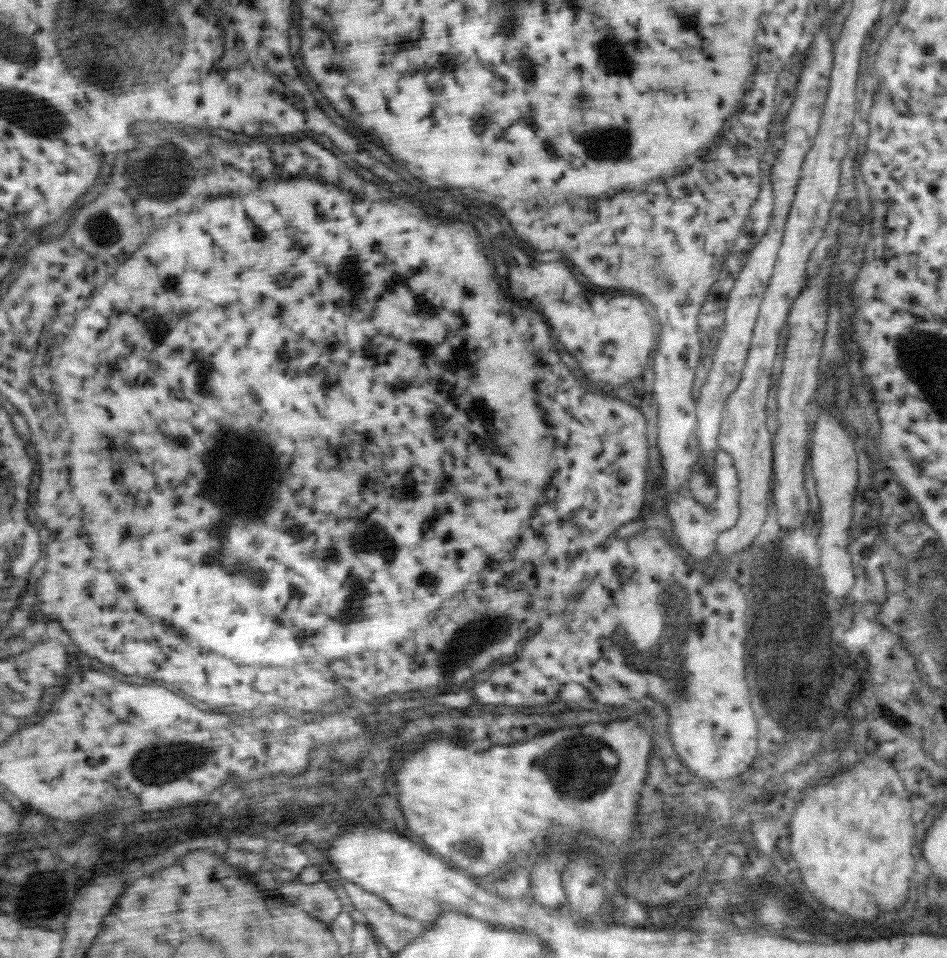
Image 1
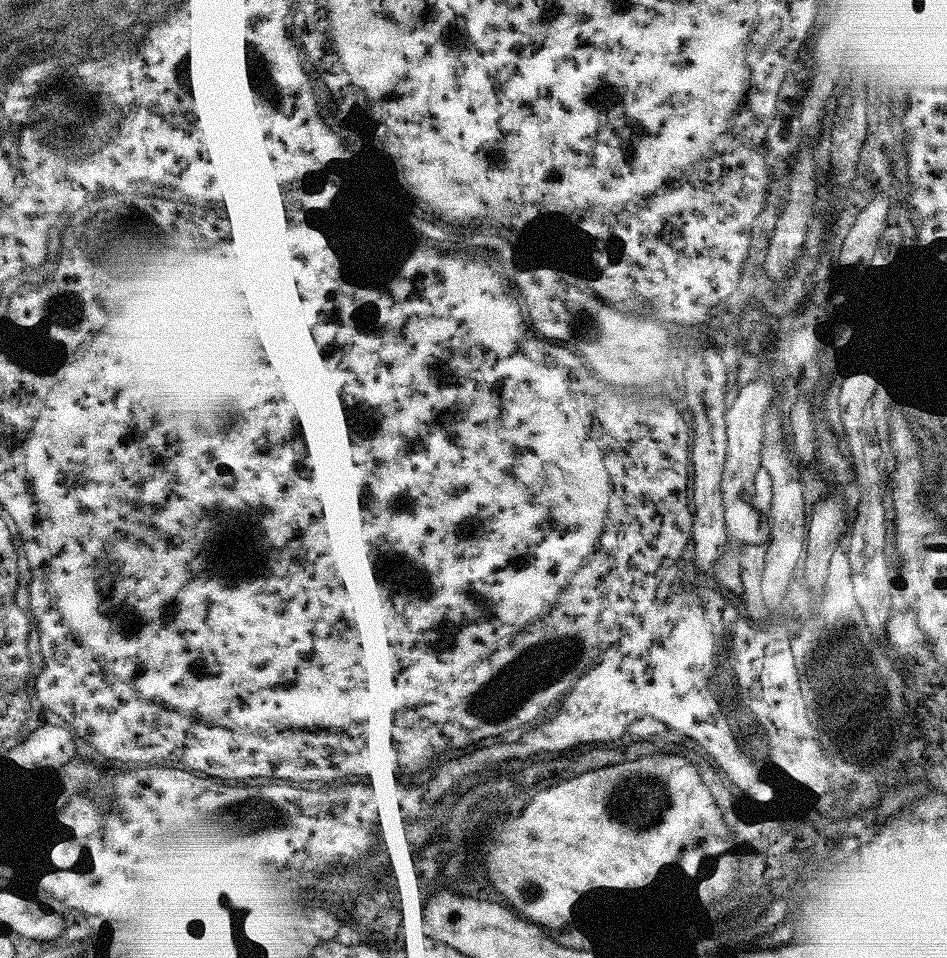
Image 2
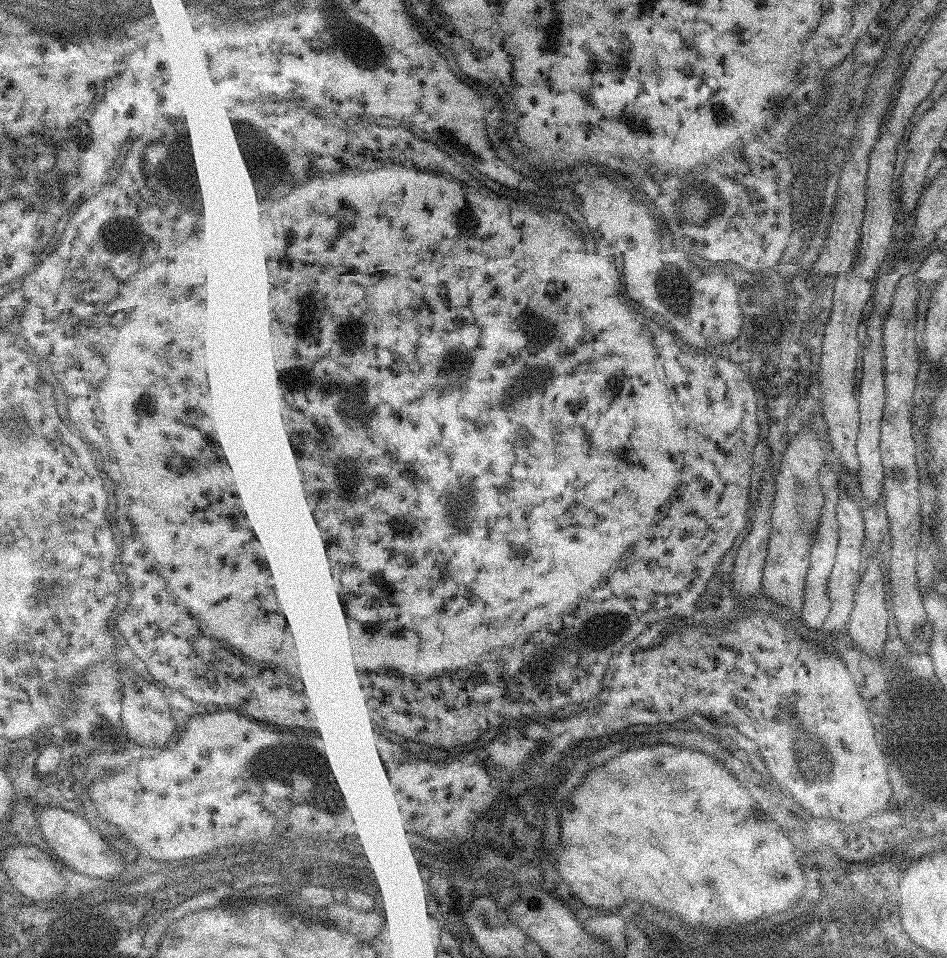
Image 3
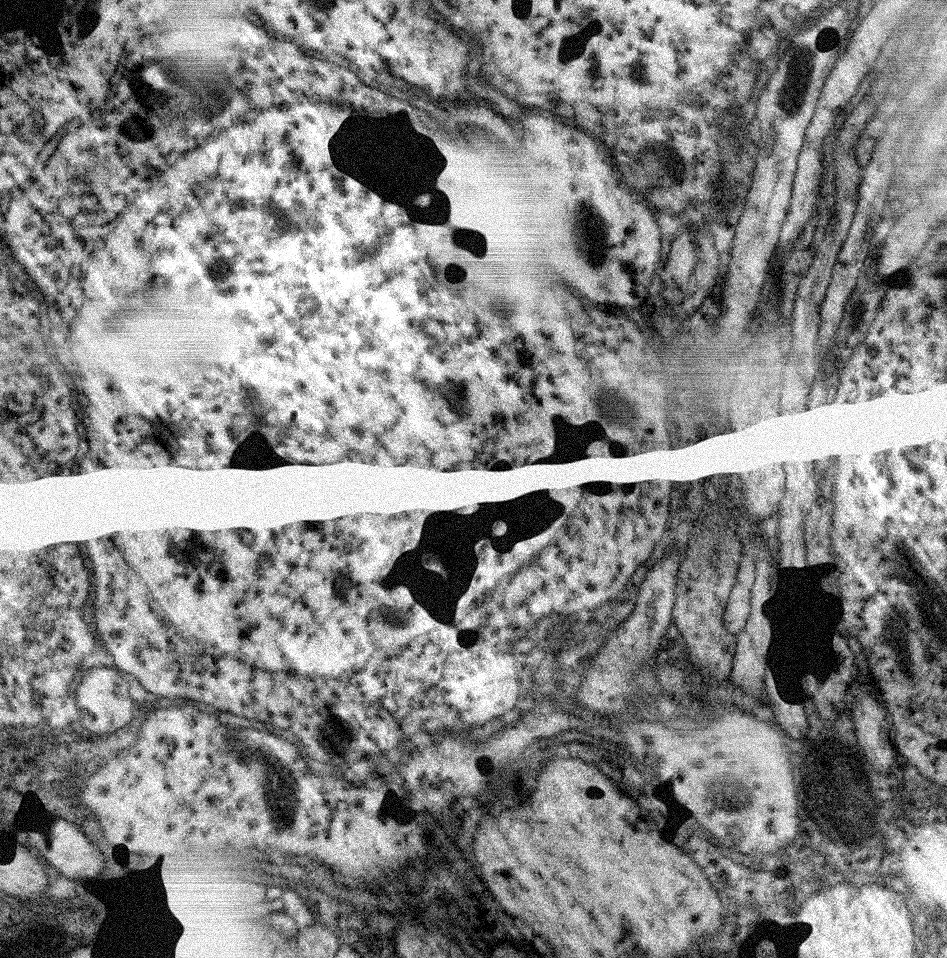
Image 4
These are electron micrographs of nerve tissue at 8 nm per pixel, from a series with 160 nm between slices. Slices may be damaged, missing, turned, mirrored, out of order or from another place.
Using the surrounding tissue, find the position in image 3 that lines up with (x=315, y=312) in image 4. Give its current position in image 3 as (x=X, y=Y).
(x=406, y=365)

